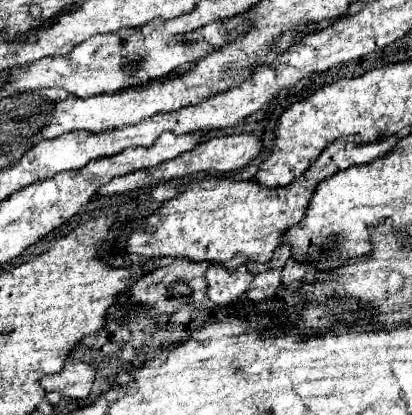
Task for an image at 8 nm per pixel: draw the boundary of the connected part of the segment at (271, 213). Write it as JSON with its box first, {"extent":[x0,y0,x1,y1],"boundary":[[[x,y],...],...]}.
{"extent":[126,135,396,271],"boundary":[[[396,135],[368,145],[334,141],[304,171],[300,179],[276,189],[268,189],[252,181],[232,181],[230,177],[204,177],[200,181],[192,181],[174,199],[164,201],[156,213],[142,219],[142,225],[136,227],[128,237],[126,253],[144,255],[148,259],[174,257],[218,263],[228,271],[246,261],[270,261],[272,251],[282,245],[284,229],[296,225],[304,217],[304,209],[308,207],[312,189],[318,185],[318,181],[352,165],[374,161],[376,157],[388,153],[396,141]]]}

